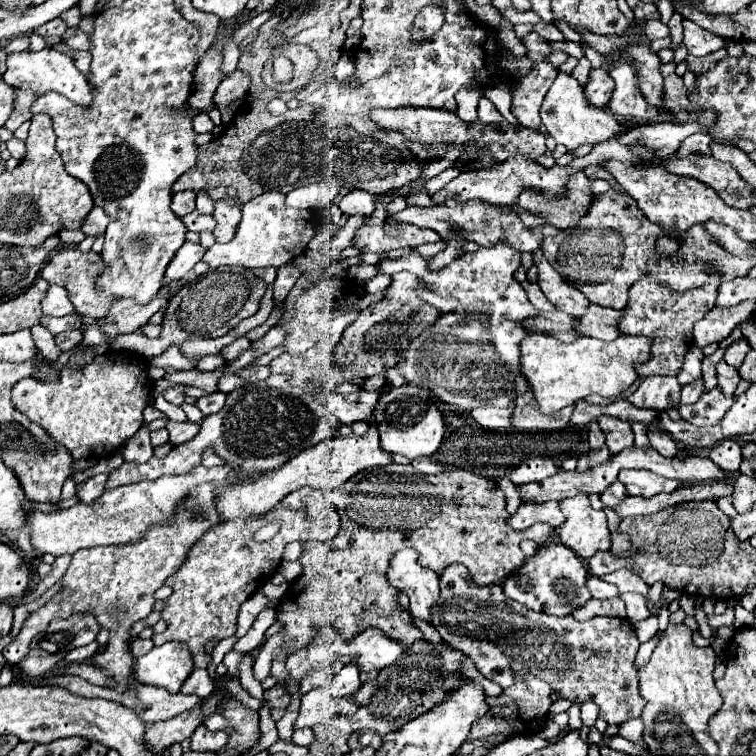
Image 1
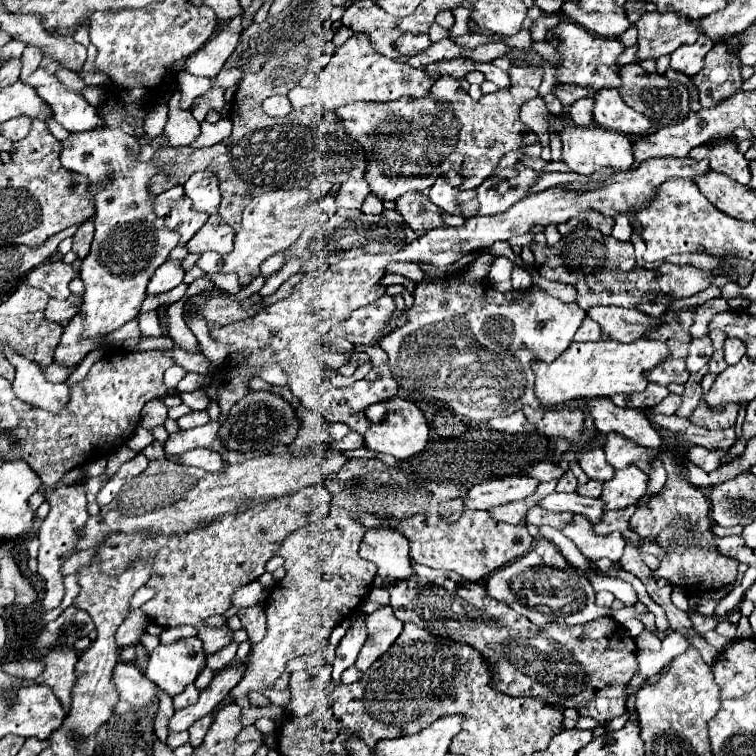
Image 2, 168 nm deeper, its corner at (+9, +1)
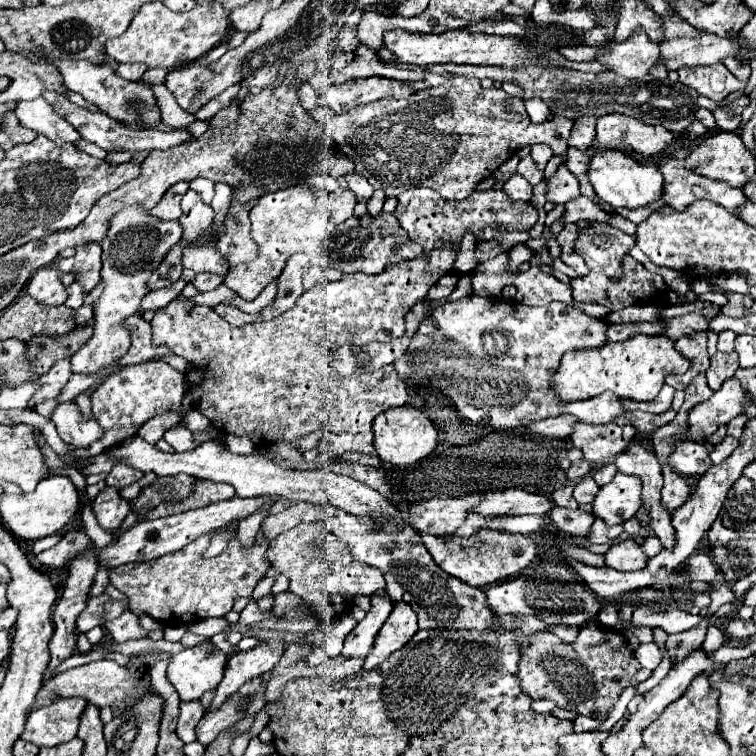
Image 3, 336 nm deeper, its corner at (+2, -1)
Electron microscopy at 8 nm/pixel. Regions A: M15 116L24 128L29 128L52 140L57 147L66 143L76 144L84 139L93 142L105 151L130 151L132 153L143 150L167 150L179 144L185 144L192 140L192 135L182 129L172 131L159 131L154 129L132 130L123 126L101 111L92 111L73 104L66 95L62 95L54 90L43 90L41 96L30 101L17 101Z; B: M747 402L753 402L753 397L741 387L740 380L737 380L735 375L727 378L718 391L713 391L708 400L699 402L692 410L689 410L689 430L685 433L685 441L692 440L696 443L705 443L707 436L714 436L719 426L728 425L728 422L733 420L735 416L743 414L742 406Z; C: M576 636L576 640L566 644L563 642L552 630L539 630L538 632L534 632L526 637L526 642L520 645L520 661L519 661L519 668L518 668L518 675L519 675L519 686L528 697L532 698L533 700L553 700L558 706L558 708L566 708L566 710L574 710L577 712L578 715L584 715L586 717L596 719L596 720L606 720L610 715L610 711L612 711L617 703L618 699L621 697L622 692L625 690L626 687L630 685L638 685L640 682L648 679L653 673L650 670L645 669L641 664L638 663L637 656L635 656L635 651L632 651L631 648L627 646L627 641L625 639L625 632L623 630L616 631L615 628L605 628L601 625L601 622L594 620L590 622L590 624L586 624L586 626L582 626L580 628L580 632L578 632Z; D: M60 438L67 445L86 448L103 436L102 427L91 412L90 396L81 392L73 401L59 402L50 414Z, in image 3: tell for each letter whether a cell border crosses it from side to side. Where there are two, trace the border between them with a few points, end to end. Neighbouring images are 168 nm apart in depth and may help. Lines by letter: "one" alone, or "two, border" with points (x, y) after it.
A: two, border (41, 96), (62, 116), (81, 137)
B: one
C: one
D: two, border (73, 400), (86, 416), (92, 417)

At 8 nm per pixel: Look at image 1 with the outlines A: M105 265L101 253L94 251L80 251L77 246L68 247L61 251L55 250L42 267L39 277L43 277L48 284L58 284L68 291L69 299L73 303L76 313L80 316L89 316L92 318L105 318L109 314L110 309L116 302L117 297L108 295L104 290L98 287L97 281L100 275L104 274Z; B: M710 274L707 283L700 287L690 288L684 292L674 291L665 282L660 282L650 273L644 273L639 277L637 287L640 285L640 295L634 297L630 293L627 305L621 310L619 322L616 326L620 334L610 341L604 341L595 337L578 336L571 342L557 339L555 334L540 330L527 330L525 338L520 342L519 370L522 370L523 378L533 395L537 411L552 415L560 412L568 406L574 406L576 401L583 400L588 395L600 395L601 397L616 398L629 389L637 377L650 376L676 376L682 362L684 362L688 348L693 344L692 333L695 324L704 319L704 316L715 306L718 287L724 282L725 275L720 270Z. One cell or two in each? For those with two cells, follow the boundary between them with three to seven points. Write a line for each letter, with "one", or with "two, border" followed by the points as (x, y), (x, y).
A: one
B: two, border (620, 334), (643, 335), (650, 343), (647, 359), (634, 366), (634, 370), (639, 375)

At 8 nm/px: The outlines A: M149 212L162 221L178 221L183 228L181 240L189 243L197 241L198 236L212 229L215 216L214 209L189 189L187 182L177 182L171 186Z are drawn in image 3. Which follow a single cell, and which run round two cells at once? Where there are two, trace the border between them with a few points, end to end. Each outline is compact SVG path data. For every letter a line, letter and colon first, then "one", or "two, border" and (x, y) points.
A: two, border (189, 189), (181, 198), (181, 214), (177, 218), (178, 220)

